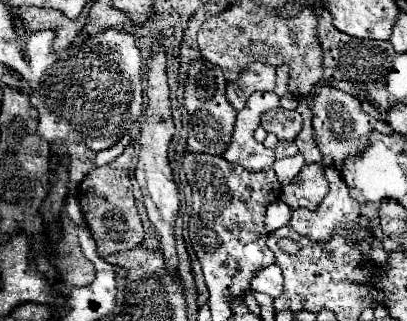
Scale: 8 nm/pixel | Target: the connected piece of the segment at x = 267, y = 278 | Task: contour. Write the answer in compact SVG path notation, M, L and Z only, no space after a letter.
M270 265L262 269L254 279L252 279L252 291L266 293L270 297L280 297L282 291L282 271L276 265Z

